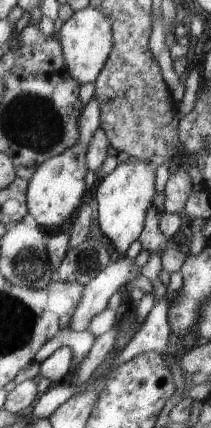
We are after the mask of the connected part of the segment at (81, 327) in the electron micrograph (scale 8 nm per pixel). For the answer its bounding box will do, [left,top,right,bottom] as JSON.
[68,256,138,332]

